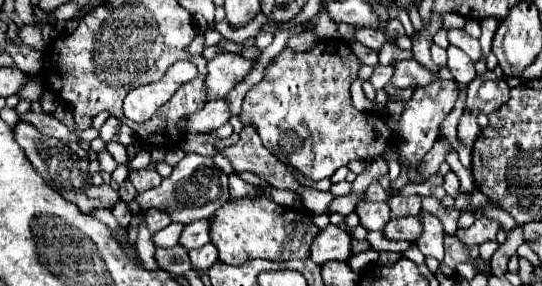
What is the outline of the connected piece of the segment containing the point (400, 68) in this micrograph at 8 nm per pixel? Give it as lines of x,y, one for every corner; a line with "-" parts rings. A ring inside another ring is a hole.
399,60
395,62
395,74
391,84
397,88
409,88
409,86
425,86
431,84
431,72
427,72
417,60

